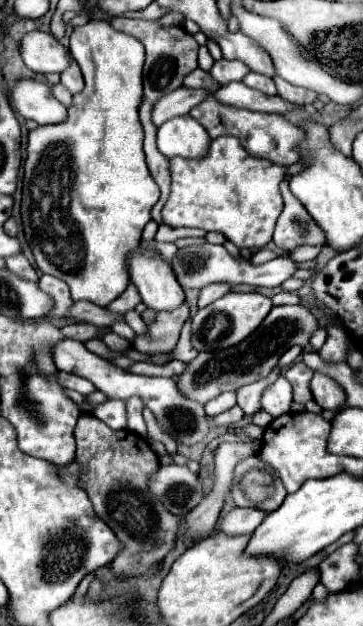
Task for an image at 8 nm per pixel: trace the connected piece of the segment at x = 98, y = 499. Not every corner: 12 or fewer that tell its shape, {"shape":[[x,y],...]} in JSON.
{"shape":[[92,414],[74,428],[80,486],[140,576],[174,548],[178,516],[148,490],[148,440]]}

